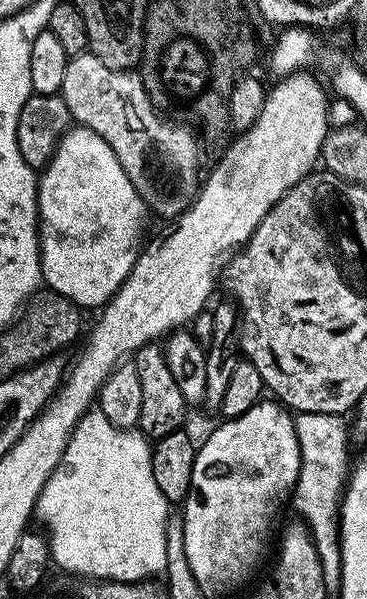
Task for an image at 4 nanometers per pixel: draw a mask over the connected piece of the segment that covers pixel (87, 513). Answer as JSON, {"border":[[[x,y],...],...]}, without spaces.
{"border":[[[91,425],[87,429],[87,441],[72,443],[67,446],[66,456],[70,459],[64,460],[60,468],[53,470],[45,483],[43,493],[39,496],[39,502],[35,504],[37,517],[47,524],[45,536],[51,542],[51,560],[57,566],[60,565],[67,573],[80,573],[78,576],[83,579],[98,579],[100,581],[141,581],[154,578],[154,573],[162,574],[166,567],[166,543],[165,529],[167,516],[169,514],[169,503],[161,490],[157,488],[153,480],[153,467],[151,466],[151,445],[148,438],[138,431],[112,431],[103,427],[100,431],[97,426]]]}

